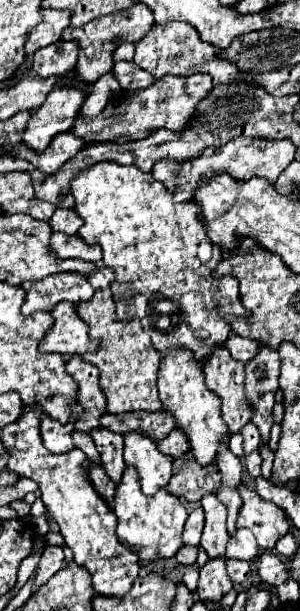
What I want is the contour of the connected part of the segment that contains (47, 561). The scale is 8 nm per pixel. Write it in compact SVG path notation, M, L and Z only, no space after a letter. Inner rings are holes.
M49 545L39 561L39 567L33 571L35 581L31 587L31 595L33 595L33 591L37 591L41 587L41 583L51 579L51 573L57 573L61 567L63 567L63 549Z

